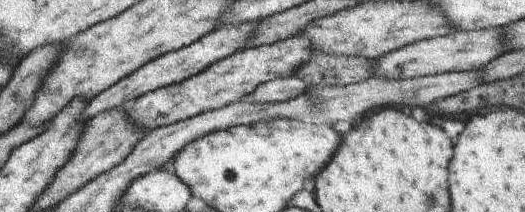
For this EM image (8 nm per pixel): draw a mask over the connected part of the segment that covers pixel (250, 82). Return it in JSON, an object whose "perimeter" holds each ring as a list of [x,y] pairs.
{"perimeter":[[[300,34],[272,44],[243,48],[181,83],[156,89],[133,102],[127,102],[124,111],[135,123],[150,132],[161,126],[239,102],[239,99],[255,91],[258,85],[272,79],[293,76],[299,67],[321,53],[319,49],[315,49],[315,43],[311,43],[311,39]]]}

